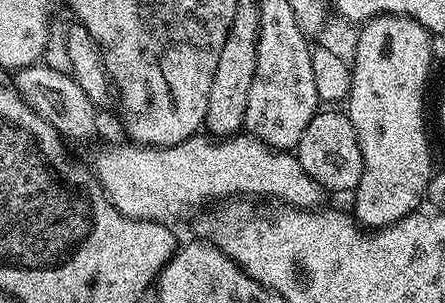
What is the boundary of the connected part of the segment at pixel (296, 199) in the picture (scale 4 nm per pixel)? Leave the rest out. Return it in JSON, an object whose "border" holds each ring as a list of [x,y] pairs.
{"border":[[[195,133],[167,147],[125,142],[100,152],[92,162],[92,170],[112,205],[133,219],[166,223],[182,214],[184,209],[226,201],[231,197],[265,197],[307,209],[317,208],[324,198],[322,188],[304,173],[297,154],[276,151],[249,133],[229,137]]]}

